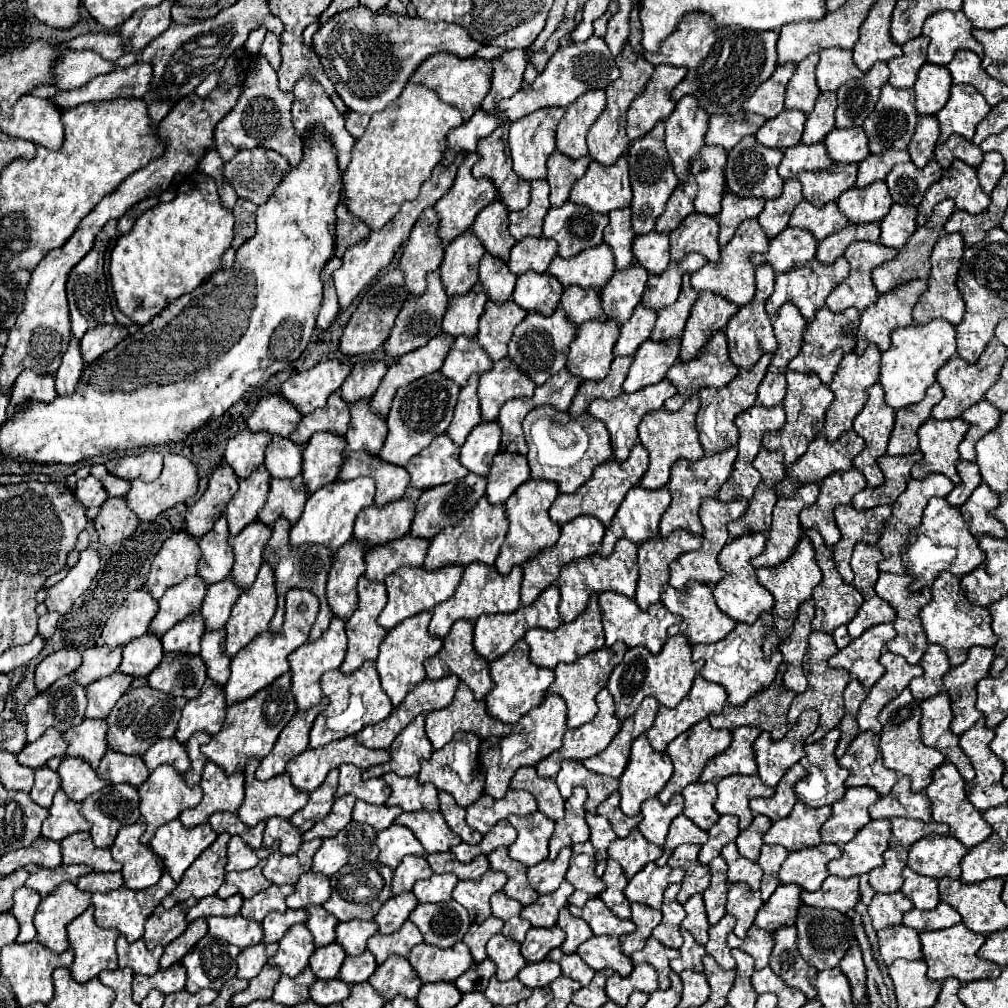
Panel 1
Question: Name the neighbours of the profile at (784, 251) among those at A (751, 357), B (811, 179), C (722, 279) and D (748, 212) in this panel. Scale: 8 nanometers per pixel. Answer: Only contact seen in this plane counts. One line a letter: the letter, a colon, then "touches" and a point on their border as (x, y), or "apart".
A: touches (768, 264)
B: apart
C: touches (758, 253)
D: apart

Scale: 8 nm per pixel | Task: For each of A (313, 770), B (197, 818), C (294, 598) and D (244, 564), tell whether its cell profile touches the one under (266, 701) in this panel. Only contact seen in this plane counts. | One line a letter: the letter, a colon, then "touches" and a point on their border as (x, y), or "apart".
A: apart
B: touches (223, 770)
C: touches (258, 691)
D: apart

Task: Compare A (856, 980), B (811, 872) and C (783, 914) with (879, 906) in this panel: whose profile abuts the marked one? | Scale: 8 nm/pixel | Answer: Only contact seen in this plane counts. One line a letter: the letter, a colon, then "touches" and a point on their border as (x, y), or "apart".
A: apart
B: apart
C: apart

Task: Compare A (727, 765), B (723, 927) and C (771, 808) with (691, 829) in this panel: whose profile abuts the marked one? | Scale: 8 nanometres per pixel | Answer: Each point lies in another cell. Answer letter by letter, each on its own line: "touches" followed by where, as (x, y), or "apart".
A: apart
B: apart
C: apart

